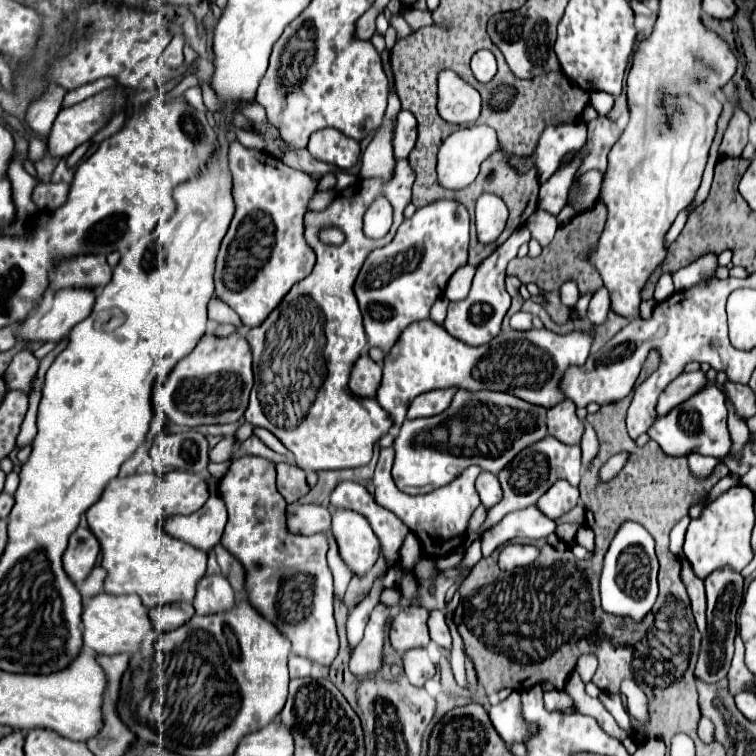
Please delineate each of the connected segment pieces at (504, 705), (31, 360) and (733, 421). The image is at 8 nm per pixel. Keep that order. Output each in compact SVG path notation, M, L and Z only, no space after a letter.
M512 693L506 701L488 705L488 717L506 745L514 741L524 743L524 739L528 739L532 731L536 731L520 715L520 693Z
M24 347L14 355L10 367L4 373L6 385L10 389L22 389L22 391L30 393L32 379L36 375L36 371L38 371L38 359L30 351L30 347Z
M726 401L725 404L728 410L728 431L730 431L730 437L732 437L730 455L732 455L732 457L740 457L744 445L750 441L750 431L748 431L748 427L746 427L746 421L740 419L740 417L734 413L734 407L730 405L730 402Z

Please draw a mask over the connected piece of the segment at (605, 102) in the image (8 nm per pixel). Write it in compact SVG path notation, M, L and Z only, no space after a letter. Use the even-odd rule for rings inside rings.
M592 91L592 93L590 93L590 101L588 101L588 105L590 105L592 109L596 109L598 115L604 117L604 115L610 113L610 109L612 109L612 105L614 105L614 97L608 95L608 93Z

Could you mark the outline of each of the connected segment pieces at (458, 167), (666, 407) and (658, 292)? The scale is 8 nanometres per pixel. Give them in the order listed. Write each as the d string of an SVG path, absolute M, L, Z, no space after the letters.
M470 125L464 129L454 131L440 147L438 151L438 181L446 189L464 189L476 179L479 173L480 163L494 153L500 151L498 137L492 127L488 125Z
M702 371L696 373L682 373L680 377L676 377L660 395L658 405L656 405L656 413L658 415L666 415L672 407L680 405L682 401L686 401L688 397L692 397L700 387L704 387L706 377Z
M664 273L664 275L660 277L660 281L656 283L656 289L654 289L654 299L656 299L656 301L664 301L664 299L668 299L672 293L674 293L672 275L670 275L670 273Z

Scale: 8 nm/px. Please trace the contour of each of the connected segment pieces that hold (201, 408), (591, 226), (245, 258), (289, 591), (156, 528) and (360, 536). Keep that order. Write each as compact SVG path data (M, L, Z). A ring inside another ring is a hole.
M238 331L224 339L206 333L196 349L172 369L162 387L154 387L152 405L168 421L184 427L236 423L248 407L252 383L252 349L248 341Z
M598 201L592 209L574 215L570 223L558 227L554 241L542 249L540 257L512 259L508 263L508 273L516 275L522 283L536 283L540 289L544 289L544 287L548 289L548 287L552 287L552 283L560 285L568 279L574 279L578 283L582 295L596 293L602 287L602 277L600 277L600 273L596 273L596 269L592 269L592 263L588 261L588 251L592 247L596 247L596 241L600 239L604 223L606 223L606 207Z
M238 141L230 143L230 171L234 175L236 213L216 257L214 297L228 303L240 315L246 327L256 327L268 317L272 309L276 309L276 305L290 291L290 287L296 281L304 279L314 267L316 257L314 251L304 241L302 217L306 213L308 199L316 191L316 181L310 179L306 173L284 165L274 155L266 151L246 149Z
M252 455L234 459L226 477L220 481L218 493L228 507L228 525L226 525L224 535L222 535L222 545L236 559L240 559L240 563L246 569L244 597L268 621L272 621L282 633L286 633L286 637L292 641L292 653L294 655L306 657L306 659L320 663L320 665L330 665L334 661L336 653L338 653L338 635L336 635L334 603L332 603L332 593L334 593L332 573L330 573L328 563L326 563L326 551L328 551L326 535L316 533L316 535L310 535L310 537L302 537L302 535L288 533L286 525L282 523L282 521L286 521L284 519L286 501L276 489L276 469L274 469L274 463L268 461L268 459L252 457ZM288 573L302 573L302 575L312 577L312 587L280 587L280 581ZM280 589L284 591L282 597L278 595Z
M140 473L140 475L112 479L108 483L108 489L104 489L104 497L100 497L100 501L96 501L96 505L92 505L92 509L88 509L88 513L86 513L88 527L92 529L92 533L98 537L98 541L102 545L100 567L106 569L104 591L114 593L114 595L136 593L148 609L154 609L154 607L166 605L166 603L176 603L176 601L192 601L196 583L206 573L208 553L204 553L176 537L170 537L162 529L162 521L174 513L190 515L190 513L198 511L208 501L208 497L210 497L208 485L196 473L166 473L166 475Z
M336 509L332 515L332 533L340 545L340 557L354 573L362 575L372 569L378 559L380 541L366 517L350 509Z

